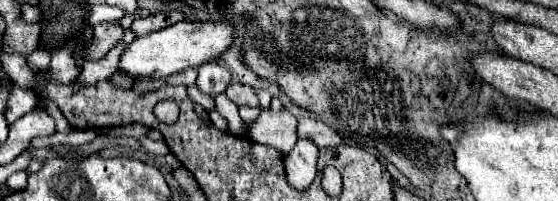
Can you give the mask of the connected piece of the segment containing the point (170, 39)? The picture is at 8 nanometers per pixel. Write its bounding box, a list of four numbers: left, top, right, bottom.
[119,22,233,78]

